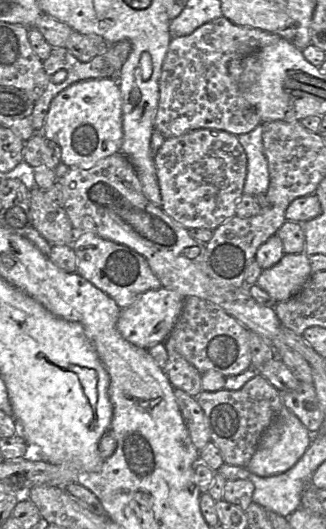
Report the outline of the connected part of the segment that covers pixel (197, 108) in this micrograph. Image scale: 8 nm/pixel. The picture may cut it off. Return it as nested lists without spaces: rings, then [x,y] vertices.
[[[224,16],[197,28],[192,33],[171,39],[159,78],[159,98],[153,127],[165,139],[195,129],[226,131],[236,136],[260,125],[257,111],[241,94],[228,72],[228,64],[279,41],[277,34],[240,26]]]

